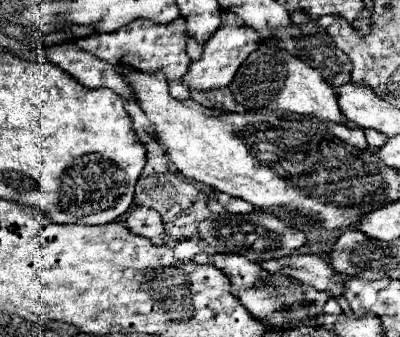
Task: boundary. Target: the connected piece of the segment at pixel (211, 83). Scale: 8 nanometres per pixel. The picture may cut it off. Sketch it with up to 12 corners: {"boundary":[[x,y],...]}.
{"boundary":[[238,16],[221,22],[200,60],[184,74],[188,90],[232,82],[260,44]]}

